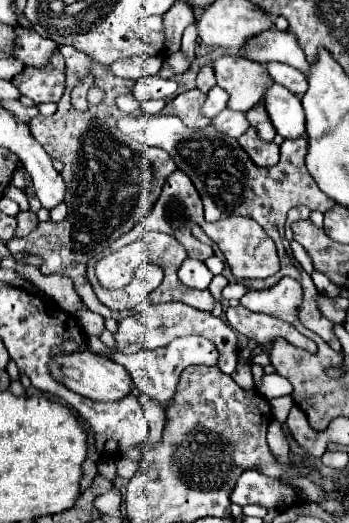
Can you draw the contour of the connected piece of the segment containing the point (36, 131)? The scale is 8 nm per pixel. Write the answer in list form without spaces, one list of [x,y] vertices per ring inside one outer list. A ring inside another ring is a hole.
[[[60,44],[58,50],[66,58],[66,90],[62,100],[58,102],[58,110],[54,116],[36,116],[30,122],[32,136],[42,144],[42,148],[52,156],[64,162],[64,170],[60,172],[66,182],[66,198],[68,216],[62,222],[40,222],[30,236],[26,236],[26,250],[34,256],[42,258],[40,270],[44,274],[66,274],[74,280],[74,288],[80,294],[84,306],[102,318],[122,320],[130,312],[114,312],[106,308],[94,294],[88,278],[86,264],[102,250],[106,250],[118,236],[122,236],[122,226],[134,226],[134,210],[138,204],[154,204],[160,196],[160,190],[166,178],[176,170],[174,160],[160,148],[154,148],[154,156],[150,158],[142,152],[132,150],[130,146],[116,140],[116,122],[122,118],[122,112],[116,108],[116,98],[134,88],[134,80],[118,78],[108,66],[94,62],[84,52]],[[82,68],[92,70],[100,88],[104,88],[104,100],[88,108],[86,112],[78,112],[70,104],[70,92],[82,78]]]

